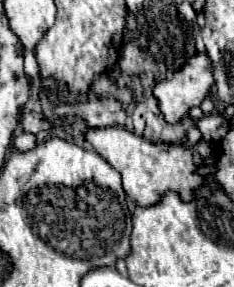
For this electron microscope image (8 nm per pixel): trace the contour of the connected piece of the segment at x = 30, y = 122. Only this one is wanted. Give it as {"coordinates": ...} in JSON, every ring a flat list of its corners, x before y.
{"coordinates":[[27,111,23,115,21,125,23,125,23,131,25,133,33,133,33,135,37,135,41,129,51,129,53,127,51,121,47,121,41,113,31,113,31,111]]}

